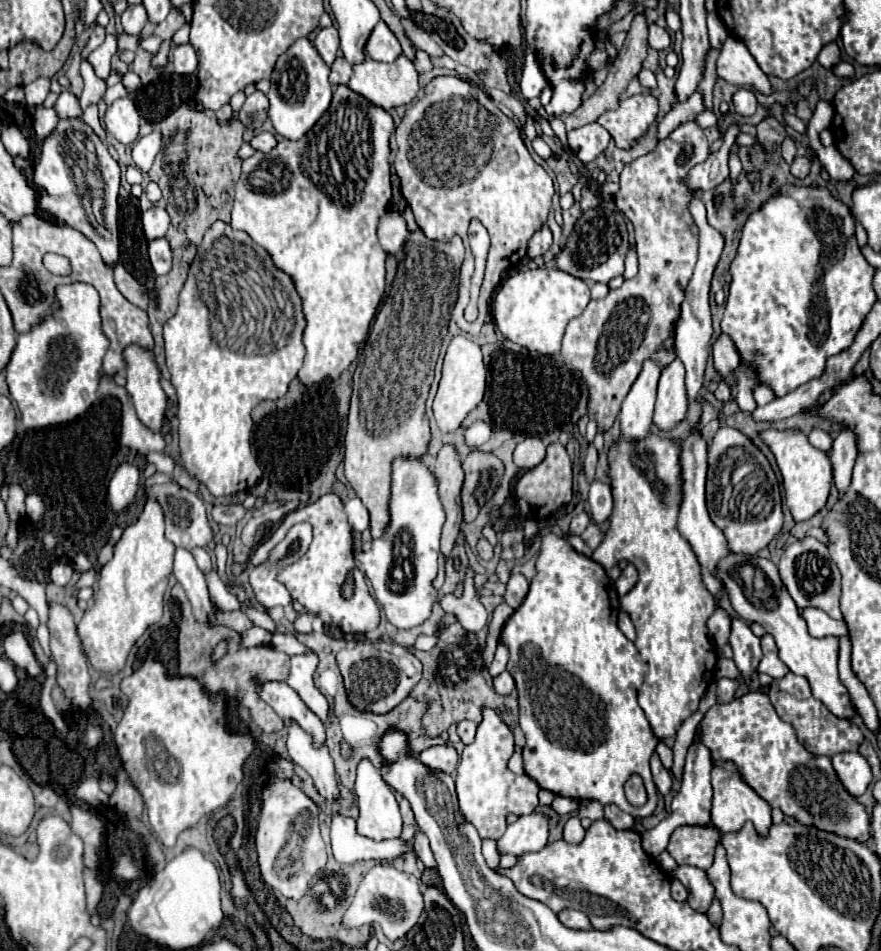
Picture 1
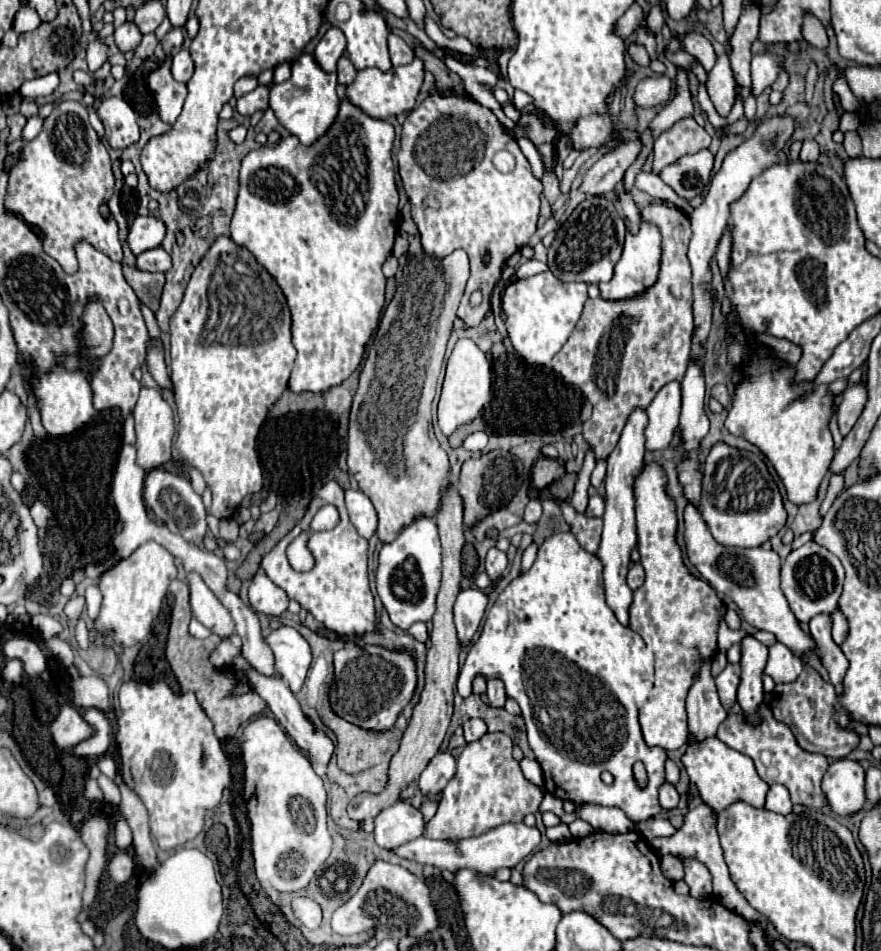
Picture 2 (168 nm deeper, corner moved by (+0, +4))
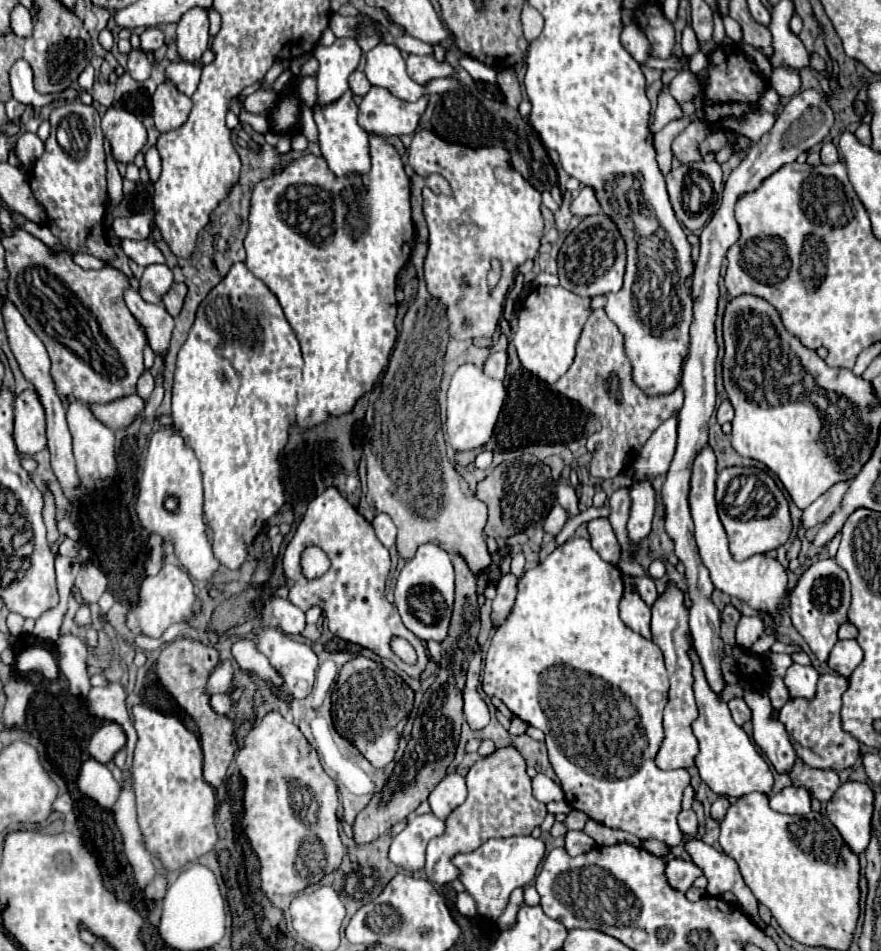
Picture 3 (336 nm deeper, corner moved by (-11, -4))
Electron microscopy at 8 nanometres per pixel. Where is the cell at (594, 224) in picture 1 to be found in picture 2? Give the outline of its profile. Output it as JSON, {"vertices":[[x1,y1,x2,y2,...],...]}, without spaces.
{"vertices":[[587,197,569,219,557,229,555,241,549,247,547,265,561,281,601,283,613,277,613,267,621,257,621,245,625,239,625,223,617,207,603,197]]}

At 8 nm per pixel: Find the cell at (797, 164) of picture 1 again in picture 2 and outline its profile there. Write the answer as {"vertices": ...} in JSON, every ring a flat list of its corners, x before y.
{"vertices":[[807,139,803,141,803,149,801,149,801,161,817,161,819,159,819,145,815,139]]}

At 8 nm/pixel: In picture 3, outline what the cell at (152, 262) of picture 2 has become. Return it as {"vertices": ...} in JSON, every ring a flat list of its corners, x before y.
{"vertices":[[148,265,140,279,140,295,148,303,160,303,162,295,172,287,174,277,168,265]]}

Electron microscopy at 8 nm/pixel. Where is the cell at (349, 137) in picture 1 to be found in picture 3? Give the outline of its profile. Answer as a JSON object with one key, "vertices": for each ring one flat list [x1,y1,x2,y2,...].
{"vertices":[[370,133,370,151,372,151,372,169,366,175,346,175,346,177,338,177,334,175,328,167,326,161,322,157,316,155,302,155,292,159,280,173,258,181,252,189,252,199,250,199,250,229,248,235,244,239,244,247,246,247,246,267,260,277,270,291,278,297,284,315,288,319,288,323,292,325,292,329,296,331,296,337,300,341,302,347,302,357,304,357,304,379,302,385,298,389,298,405,296,405,296,421,302,429,314,427,316,423,324,421,328,415,342,415,348,413,354,403,358,401,358,397,362,397,364,393,368,393,376,379,380,377,380,373,384,371,384,367,388,365,388,357,392,353,394,341,396,341,396,319,398,302,394,289,396,289,396,275,398,271,404,267,404,263,410,259,410,251,412,247,412,239,414,239,414,223,412,223,412,215,410,215,410,179,404,171,404,163,396,151,396,147,392,143,388,143,384,137]]}

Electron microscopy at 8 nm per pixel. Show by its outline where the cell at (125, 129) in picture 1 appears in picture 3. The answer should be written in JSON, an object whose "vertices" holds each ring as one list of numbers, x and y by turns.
{"vertices":[[110,107,102,117,102,131,112,145,116,161,132,163,146,145,146,127,126,109]]}

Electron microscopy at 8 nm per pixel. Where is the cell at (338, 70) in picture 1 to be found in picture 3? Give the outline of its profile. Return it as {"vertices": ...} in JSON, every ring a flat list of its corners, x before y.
{"vertices":[[354,71,352,75,350,75,350,91,354,93,354,95,366,95,368,91,370,91,370,81,366,79,366,75,362,73,362,71]]}

